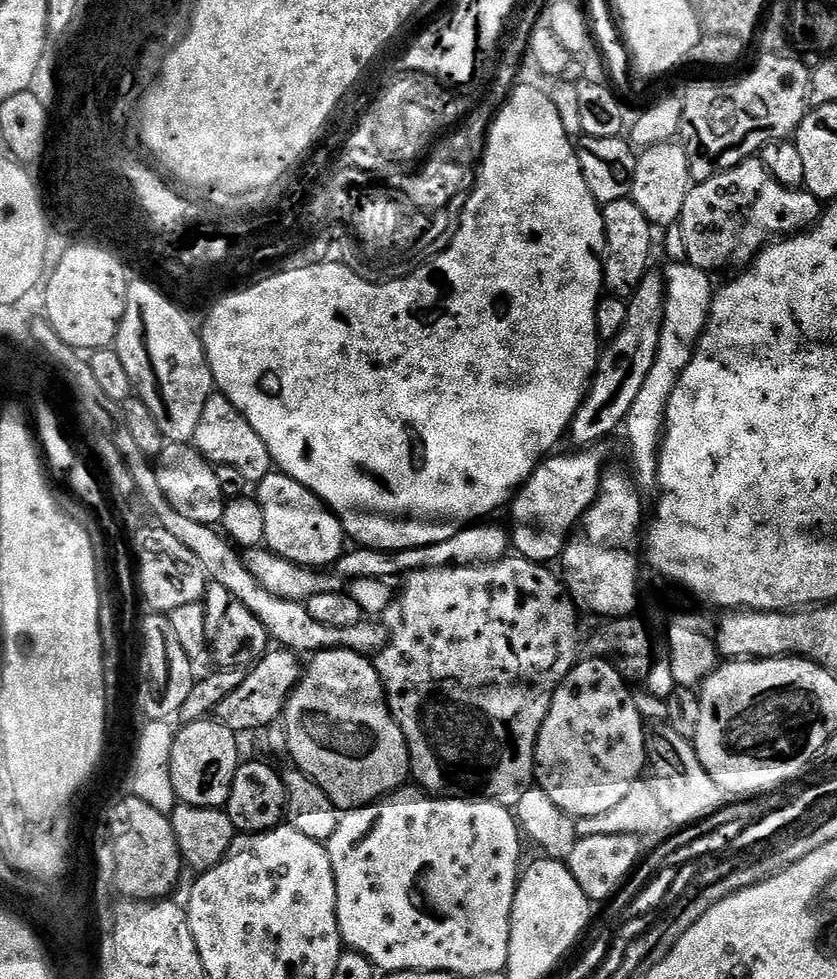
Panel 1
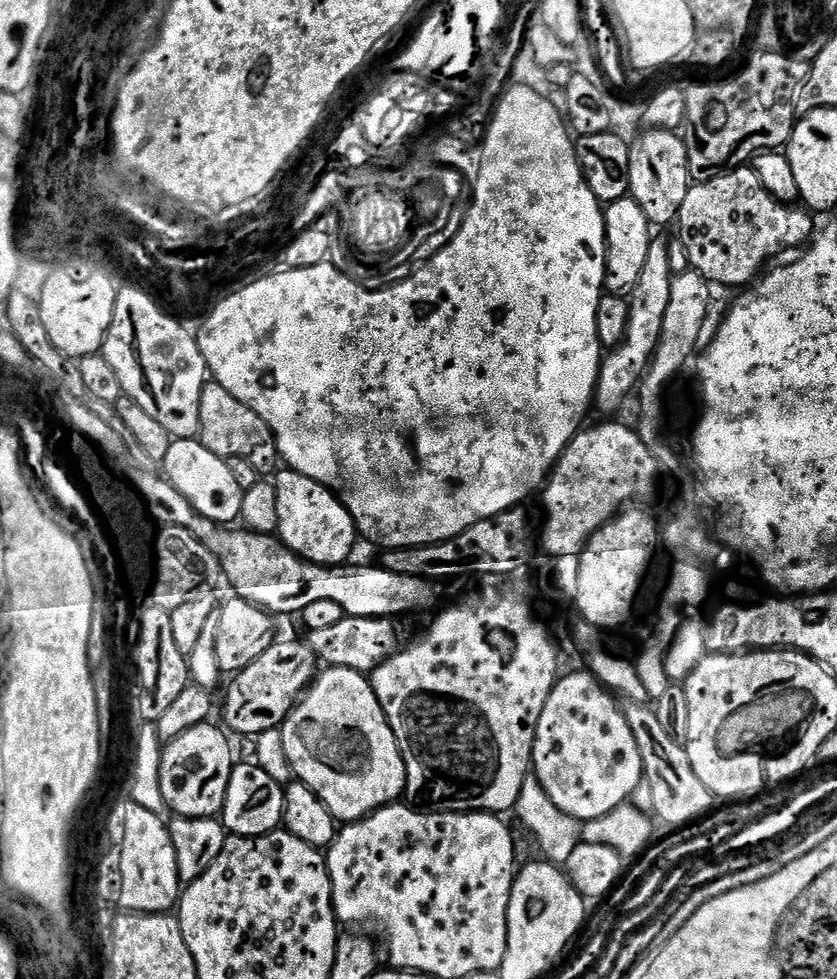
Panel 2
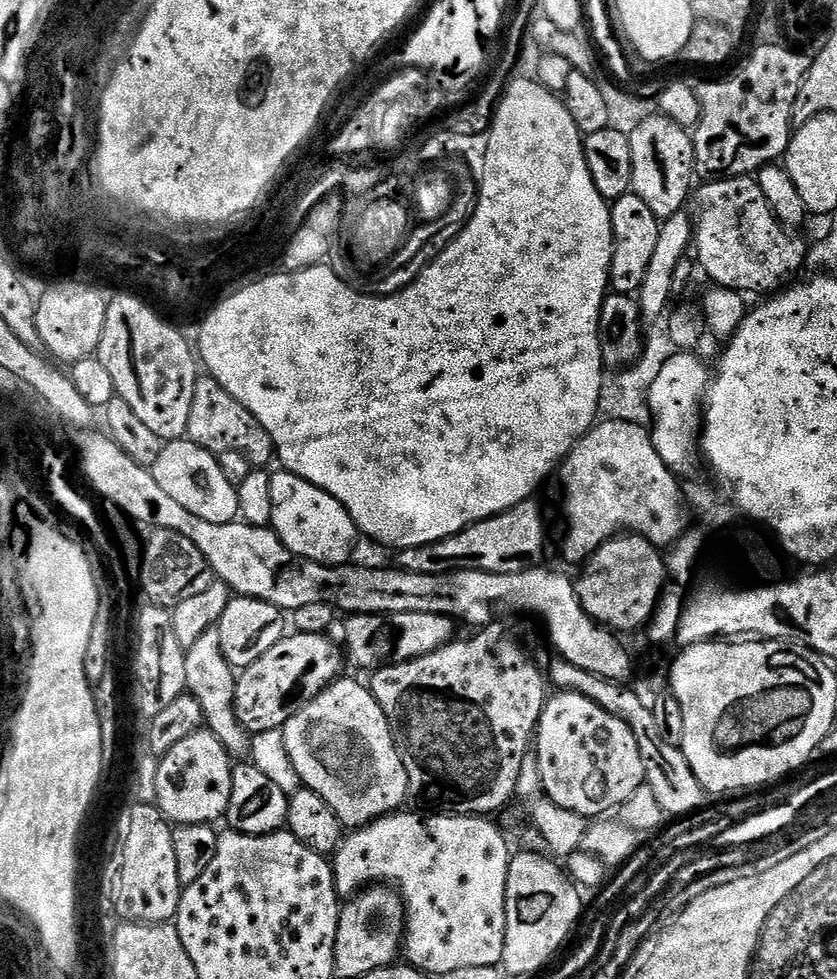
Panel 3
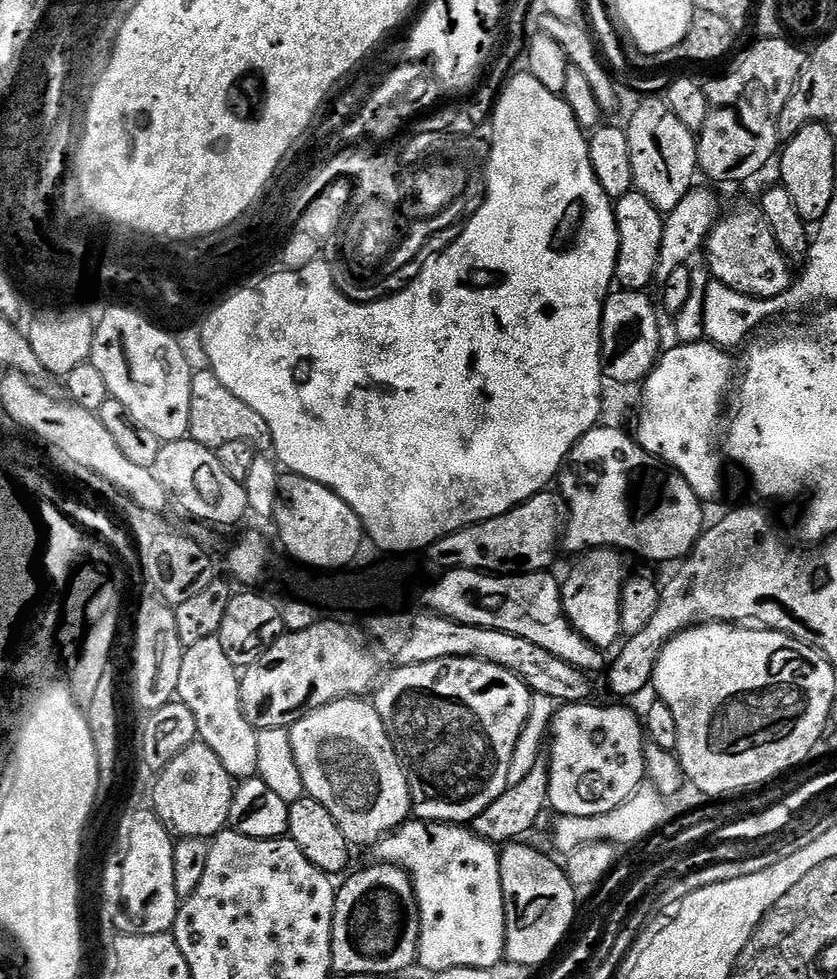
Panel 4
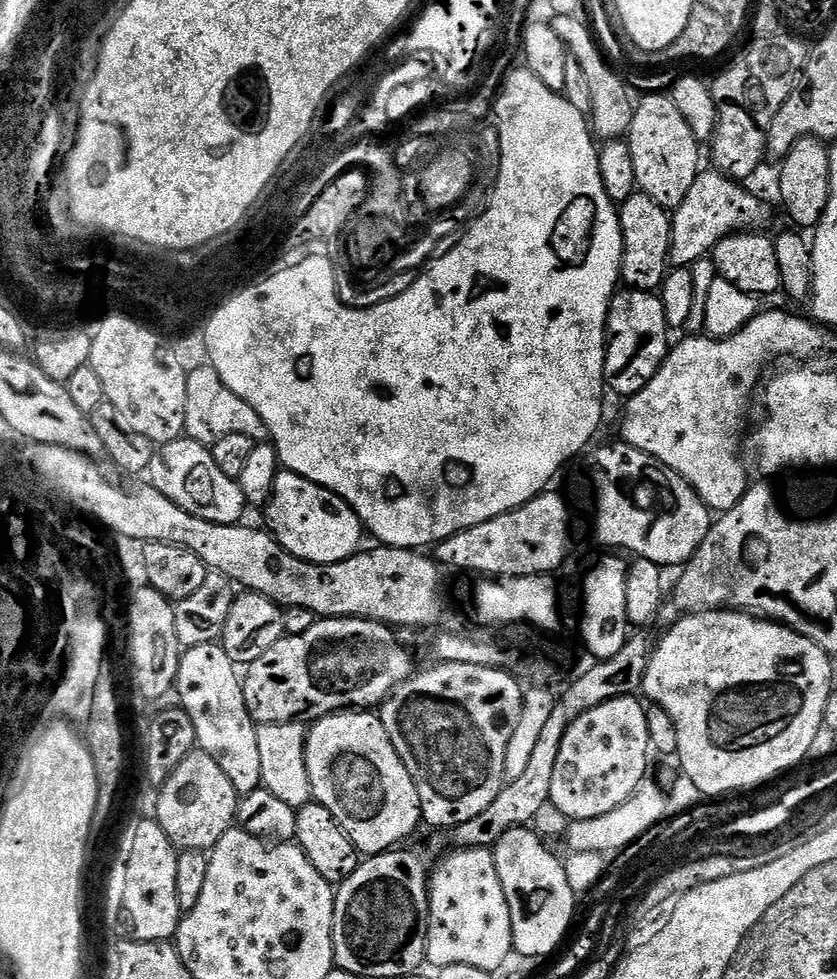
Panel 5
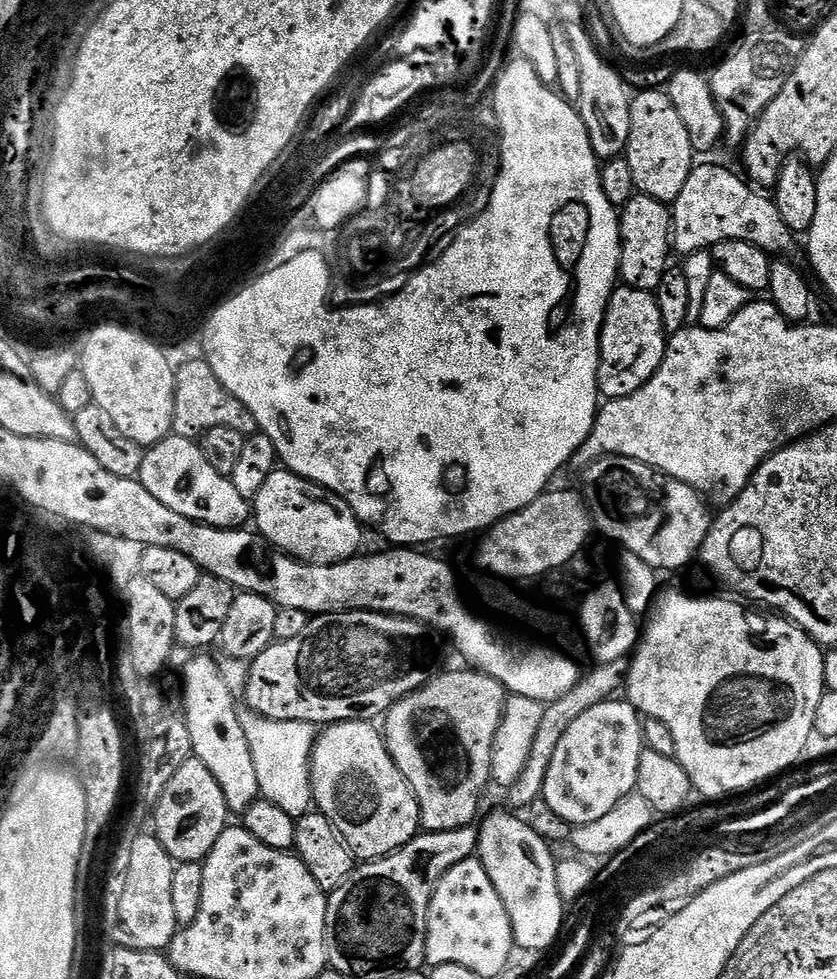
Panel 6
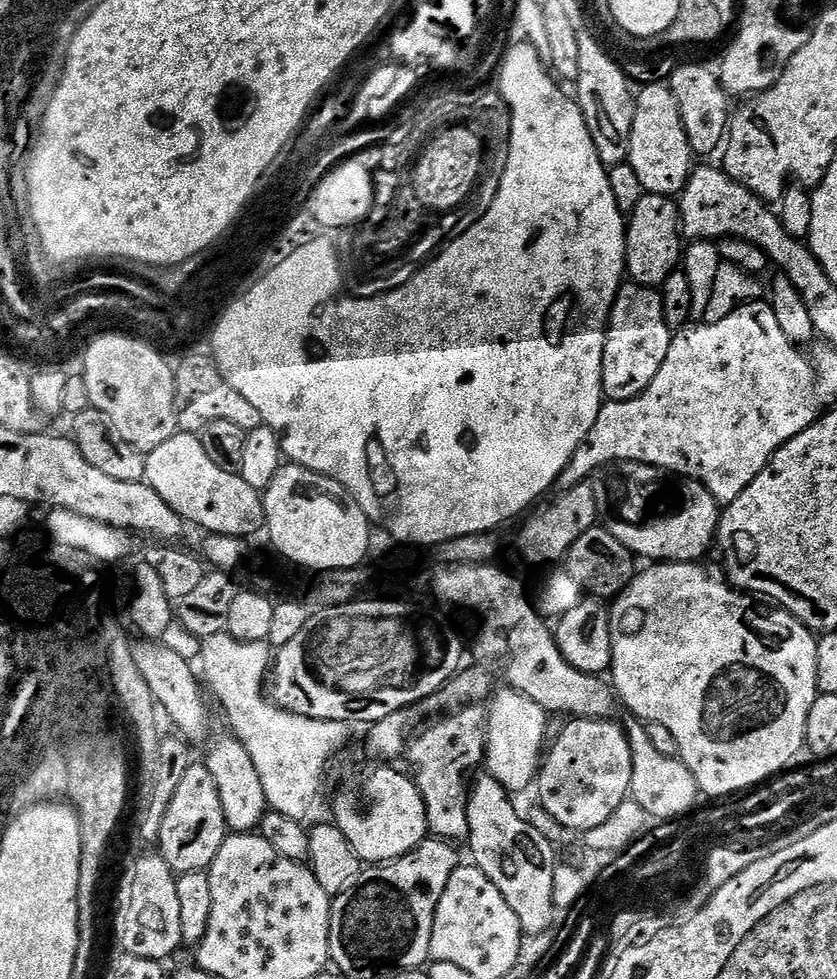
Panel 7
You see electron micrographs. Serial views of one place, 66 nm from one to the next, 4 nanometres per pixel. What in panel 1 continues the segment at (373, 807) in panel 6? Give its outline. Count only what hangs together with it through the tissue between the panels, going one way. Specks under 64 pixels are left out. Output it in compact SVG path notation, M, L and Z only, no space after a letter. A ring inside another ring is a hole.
M332 648L328 652L317 652L309 660L312 661L309 664L307 661L306 667L303 669L300 677L300 683L296 685L296 689L289 696L288 704L284 708L284 715L282 717L287 736L286 752L288 756L292 755L292 760L296 763L293 765L299 771L305 772L328 795L330 802L334 802L337 808L341 810L362 808L366 804L375 804L376 801L382 800L385 796L405 787L406 781L409 779L412 771L410 754L406 746L406 738L402 734L398 722L392 716L391 710L388 708L388 698L384 694L384 683L380 681L380 675L378 674L375 663L369 657L361 654L361 652L351 652L345 648Z

